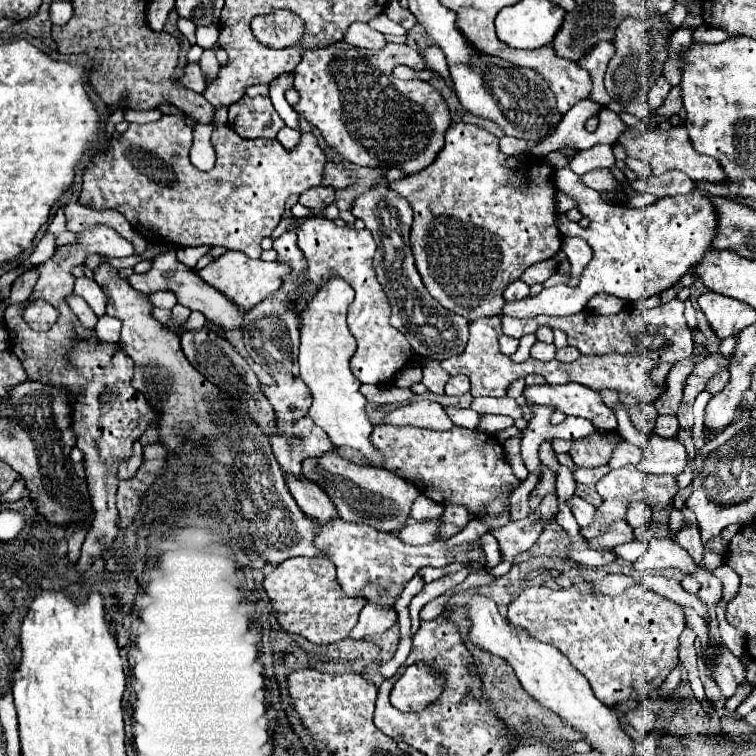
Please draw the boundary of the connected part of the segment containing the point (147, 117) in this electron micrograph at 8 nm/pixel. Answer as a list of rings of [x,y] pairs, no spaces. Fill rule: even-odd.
[[[125,109],[125,121],[129,123],[151,123],[161,119],[163,113],[159,109],[149,109],[149,111],[133,111],[133,109]]]

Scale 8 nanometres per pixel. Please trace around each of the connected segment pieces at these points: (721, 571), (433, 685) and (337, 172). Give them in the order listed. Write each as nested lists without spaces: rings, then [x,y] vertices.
[[[719,565],[715,571],[713,571],[713,575],[723,583],[723,599],[725,599],[725,603],[737,593],[737,587],[739,587],[739,577],[737,577],[737,573],[733,573],[727,565]]]
[[[411,665],[395,683],[391,691],[391,703],[399,711],[421,711],[433,703],[441,693],[439,679],[423,665]]]
[[[327,161],[323,185],[331,185],[331,187],[335,187],[335,189],[343,189],[343,187],[349,187],[351,183],[353,183],[353,177],[351,177],[349,173],[345,173],[343,167],[335,165],[333,161]]]

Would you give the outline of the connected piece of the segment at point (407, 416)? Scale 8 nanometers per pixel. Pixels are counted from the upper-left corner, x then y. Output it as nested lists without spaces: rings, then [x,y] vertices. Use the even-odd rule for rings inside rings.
[[[413,401],[391,411],[385,417],[385,423],[393,425],[415,425],[415,427],[431,427],[437,431],[449,431],[455,423],[449,419],[445,409],[439,403],[431,401]]]

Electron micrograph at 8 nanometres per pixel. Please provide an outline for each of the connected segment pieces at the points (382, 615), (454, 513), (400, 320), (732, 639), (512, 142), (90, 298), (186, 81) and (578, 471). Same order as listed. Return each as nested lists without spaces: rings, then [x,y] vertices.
[[[367,603],[361,609],[359,623],[353,627],[349,637],[355,639],[355,637],[369,637],[375,633],[383,633],[395,623],[395,619],[397,619],[397,613],[393,607],[381,607],[375,603]]]
[[[447,505],[445,513],[443,513],[443,523],[451,523],[457,527],[465,527],[465,523],[471,521],[471,515],[467,513],[465,507],[459,505]]]
[[[379,177],[371,189],[367,189],[365,193],[353,199],[351,213],[365,223],[365,227],[373,233],[373,239],[377,243],[377,253],[375,253],[377,279],[383,285],[393,307],[391,325],[397,327],[409,339],[411,347],[421,357],[443,361],[447,357],[463,353],[469,339],[469,321],[461,315],[451,313],[441,303],[437,303],[429,295],[417,273],[415,259],[409,245],[409,231],[413,221],[413,211],[409,201],[405,201],[405,197],[389,189],[387,177]]]
[[[719,599],[717,603],[717,625],[719,625],[719,633],[721,633],[721,641],[723,645],[735,655],[741,657],[745,653],[745,645],[747,645],[747,635],[735,627],[729,625],[727,617],[725,617],[725,603],[723,599]]]
[[[501,137],[501,151],[505,155],[521,155],[527,153],[533,145],[537,145],[539,141],[525,141],[525,139],[517,139],[517,137]]]
[[[79,277],[75,281],[75,293],[79,297],[83,297],[89,307],[95,311],[97,317],[101,317],[105,313],[105,307],[107,307],[107,297],[103,293],[103,289],[93,281],[93,279],[87,279],[87,277]]]
[[[189,63],[185,67],[185,75],[179,79],[179,83],[185,85],[187,89],[193,89],[195,93],[203,93],[205,85],[207,85],[207,79],[205,79],[205,73],[201,71],[201,65],[199,63]]]
[[[575,465],[573,469],[573,477],[577,483],[585,483],[585,485],[595,485],[595,481],[599,481],[601,475],[609,473],[609,465],[599,465],[599,467],[579,467]]]

